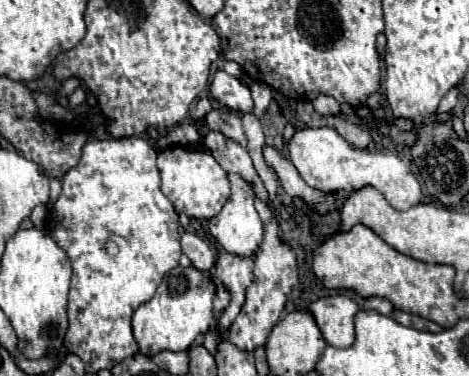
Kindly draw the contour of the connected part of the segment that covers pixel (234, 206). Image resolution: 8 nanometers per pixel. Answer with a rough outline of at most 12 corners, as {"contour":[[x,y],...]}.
{"contour":[[229,174],[231,196],[209,220],[223,250],[255,254],[263,222],[255,192]]}

